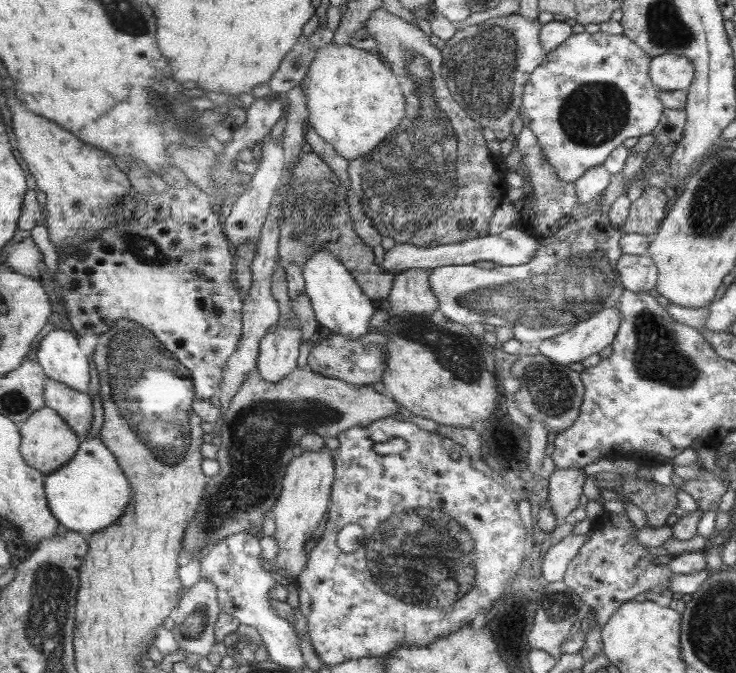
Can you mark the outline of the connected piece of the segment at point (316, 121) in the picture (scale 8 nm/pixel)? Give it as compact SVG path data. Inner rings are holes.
M329 43L315 51L307 72L301 82L307 98L306 125L348 161L373 151L405 117L405 96L399 92L395 75L373 52L367 54L347 43Z

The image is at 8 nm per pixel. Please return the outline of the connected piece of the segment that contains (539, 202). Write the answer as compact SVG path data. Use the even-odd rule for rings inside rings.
M523 127L514 140L517 141L517 148L521 155L520 162L523 163L528 172L528 177L525 178L528 185L531 186L530 193L533 194L534 200L531 226L533 226L533 232L538 234L538 238L551 236L563 225L586 217L597 209L597 203L601 202L604 191L599 192L591 202L585 204L577 202L577 191L575 191L574 184L557 180L554 170L549 167L547 158L543 158L536 144L535 136L529 128Z

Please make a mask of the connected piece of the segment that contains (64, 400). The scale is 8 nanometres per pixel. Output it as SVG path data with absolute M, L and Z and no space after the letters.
M48 377L46 381L46 403L58 411L66 419L71 429L81 437L82 441L89 438L94 428L95 414L92 396L72 390L63 382Z

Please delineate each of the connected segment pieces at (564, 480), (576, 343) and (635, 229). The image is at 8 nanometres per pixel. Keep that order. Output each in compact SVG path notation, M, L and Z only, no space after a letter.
M581 469L553 470L548 477L548 506L562 521L577 504L585 475Z
M617 306L606 308L578 322L577 325L572 326L565 333L547 338L544 341L536 343L536 345L539 354L545 355L547 359L550 359L554 363L559 363L561 366L567 367L569 364L581 362L581 360L587 358L587 356L591 356L591 354L598 354L605 346L611 344L611 341L614 340L615 333L620 328L621 322L622 312L617 310Z
M645 187L639 198L636 198L628 208L625 224L622 226L624 233L637 233L651 237L663 218L666 217L670 201L663 191L655 187Z

